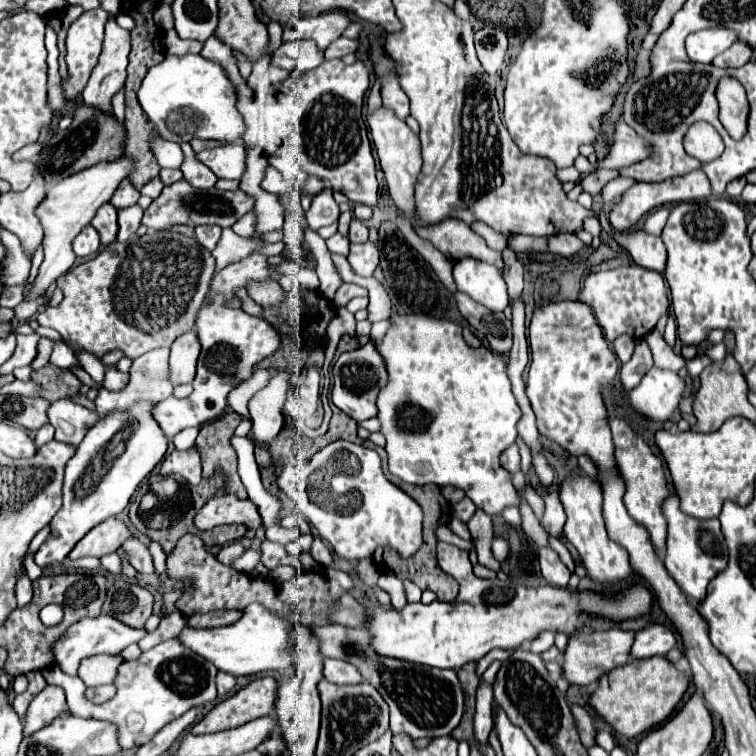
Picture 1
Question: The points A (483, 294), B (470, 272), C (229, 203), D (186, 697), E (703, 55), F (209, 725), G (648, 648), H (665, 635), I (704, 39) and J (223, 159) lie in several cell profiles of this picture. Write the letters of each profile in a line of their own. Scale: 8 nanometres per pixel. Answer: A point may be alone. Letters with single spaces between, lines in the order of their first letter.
A B
C
D
E I
F
G H
J

